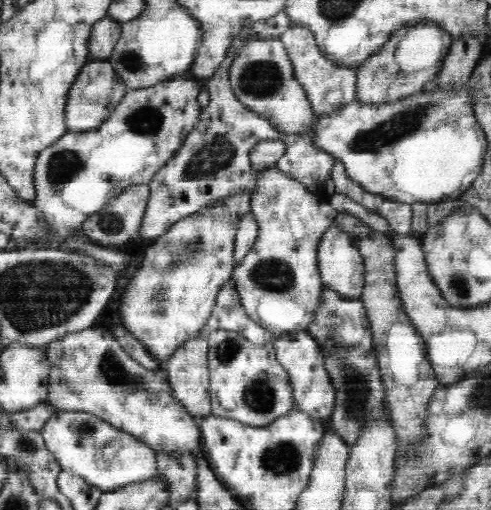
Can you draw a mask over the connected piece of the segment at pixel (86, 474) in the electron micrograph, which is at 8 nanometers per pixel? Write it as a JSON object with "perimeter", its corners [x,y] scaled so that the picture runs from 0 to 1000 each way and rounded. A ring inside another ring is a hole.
{"perimeter":[[[116,804],[81,847],[94,876],[110,890],[126,922],[153,927],[212,965],[238,961],[269,947],[301,943],[303,937],[322,931],[320,886],[305,873],[285,865],[271,851],[240,845],[240,839],[191,816],[189,810]],[[228,861],[248,869],[248,884],[236,892],[236,900],[224,912],[216,912],[204,900],[204,888],[208,876]]]}

